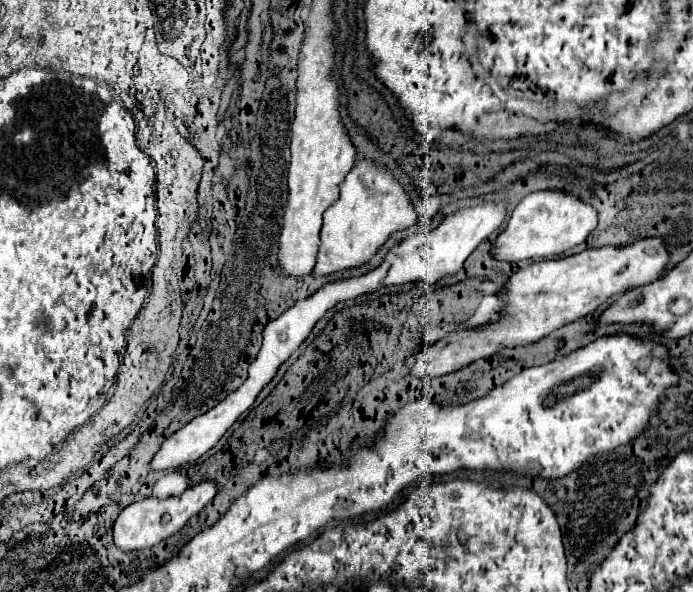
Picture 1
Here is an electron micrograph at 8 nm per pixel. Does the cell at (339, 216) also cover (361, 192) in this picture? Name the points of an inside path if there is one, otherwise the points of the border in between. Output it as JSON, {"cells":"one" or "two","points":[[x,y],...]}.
{"cells":"one","points":[[339,214]]}

